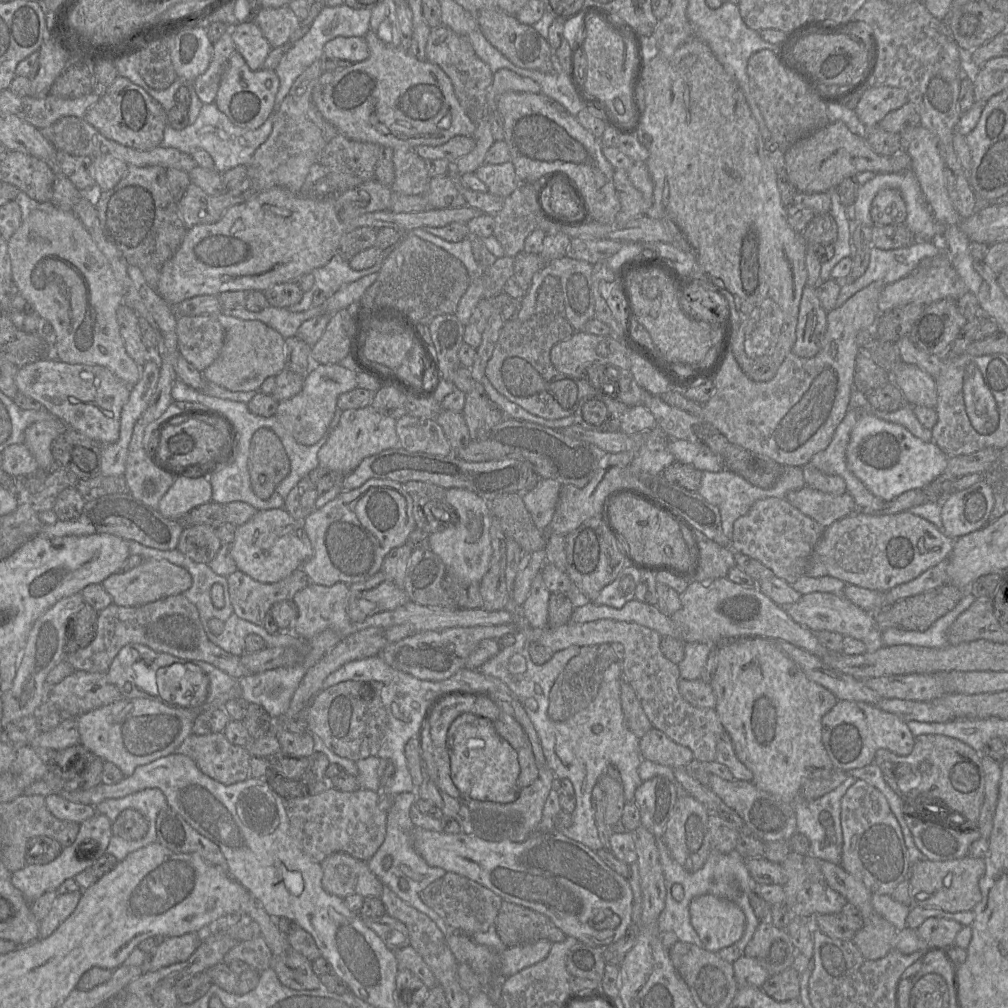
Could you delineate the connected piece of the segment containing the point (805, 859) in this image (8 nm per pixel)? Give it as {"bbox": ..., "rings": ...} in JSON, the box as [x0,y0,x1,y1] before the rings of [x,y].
{"bbox":[781,851,848,919],"rings":[[[790,851],[786,859],[781,863],[785,872],[783,885],[785,900],[793,917],[812,919],[818,914],[839,914],[848,902],[827,883],[820,868],[819,860],[810,854],[800,854]]]}

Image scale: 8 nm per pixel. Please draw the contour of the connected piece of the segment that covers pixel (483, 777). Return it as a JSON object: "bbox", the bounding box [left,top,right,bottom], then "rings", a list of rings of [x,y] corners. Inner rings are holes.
{"bbox":[447,713,520,804],"rings":[[[471,713],[459,715],[448,729],[447,748],[450,754],[451,778],[462,797],[501,804],[517,799],[520,790],[517,785],[520,773],[517,751],[498,734],[490,720]]]}

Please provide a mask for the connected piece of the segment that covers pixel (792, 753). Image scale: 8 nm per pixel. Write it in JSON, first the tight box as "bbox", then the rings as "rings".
{"bbox":[711,637,839,803],"rings":[[[745,637],[728,640],[719,645],[712,645],[717,646],[717,668],[711,686],[716,698],[715,710],[717,715],[732,740],[737,758],[752,771],[752,782],[759,789],[769,792],[785,802],[793,803],[796,796],[800,794],[801,786],[806,780],[828,777],[835,769],[822,742],[822,718],[839,700],[830,690],[810,680],[801,668],[776,645],[775,640],[779,639]]]}

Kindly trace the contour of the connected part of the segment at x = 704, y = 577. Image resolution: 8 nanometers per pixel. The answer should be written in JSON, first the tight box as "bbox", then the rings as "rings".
{"bbox":[695,530,736,582],"rings":[[[695,530],[695,536],[700,552],[700,566],[695,579],[709,582],[727,577],[730,568],[736,565],[733,550],[710,540],[698,530]]]}

